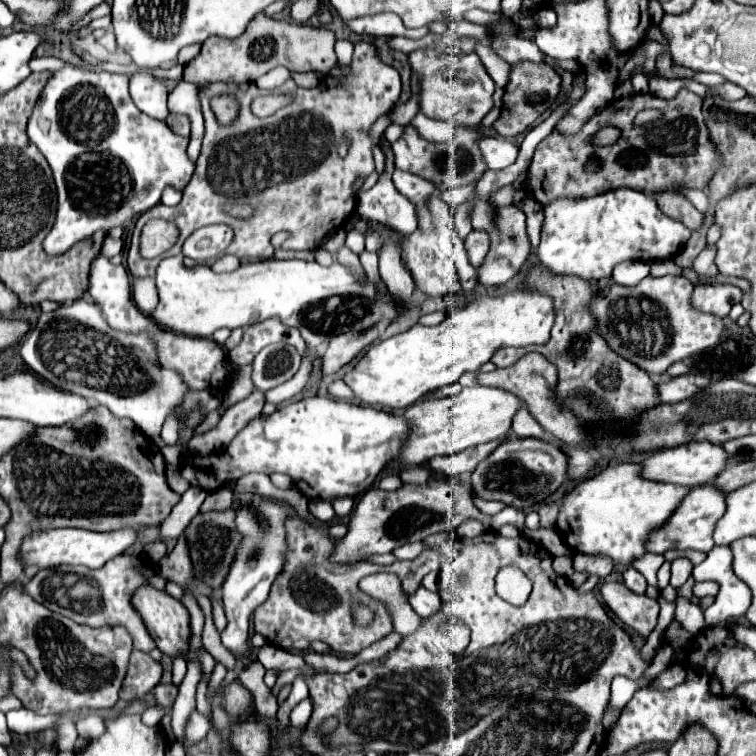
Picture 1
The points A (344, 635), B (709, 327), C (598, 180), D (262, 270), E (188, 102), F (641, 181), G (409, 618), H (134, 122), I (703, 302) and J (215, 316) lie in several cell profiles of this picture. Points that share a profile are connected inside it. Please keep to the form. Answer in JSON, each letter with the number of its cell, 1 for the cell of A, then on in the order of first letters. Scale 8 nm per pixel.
{"A":1,"B":2,"C":3,"D":4,"E":5,"F":3,"G":6,"H":7,"I":8,"J":4}

